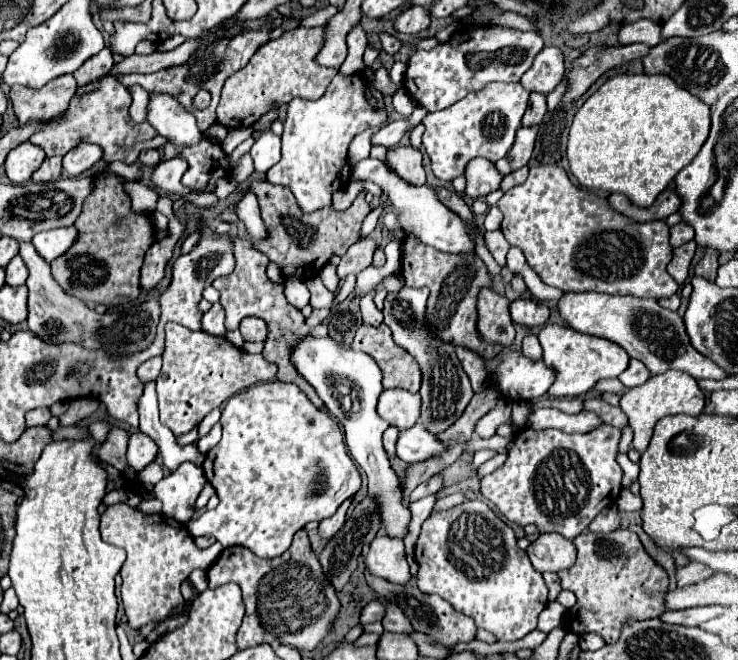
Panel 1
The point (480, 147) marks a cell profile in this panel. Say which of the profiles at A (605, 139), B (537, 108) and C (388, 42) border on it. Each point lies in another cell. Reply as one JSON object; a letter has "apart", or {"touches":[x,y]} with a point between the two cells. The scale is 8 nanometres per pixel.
{"A":"apart","B":{"touches":[525,109]},"C":"apart"}

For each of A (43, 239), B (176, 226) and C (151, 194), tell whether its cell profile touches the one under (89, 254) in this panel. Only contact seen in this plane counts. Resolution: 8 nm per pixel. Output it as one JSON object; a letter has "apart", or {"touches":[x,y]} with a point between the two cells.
{"A":{"touches":[70,246]},"B":{"touches":[142,265]},"C":{"touches":[130,202]}}

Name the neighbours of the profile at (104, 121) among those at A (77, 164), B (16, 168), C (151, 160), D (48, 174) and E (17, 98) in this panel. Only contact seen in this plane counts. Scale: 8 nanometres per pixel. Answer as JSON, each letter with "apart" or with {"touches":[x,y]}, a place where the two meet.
{"A":{"touches":[89,142]},"B":{"touches":[38,146]},"C":{"touches":[148,148]},"D":{"touches":[54,156]},"E":{"touches":[68,105]}}

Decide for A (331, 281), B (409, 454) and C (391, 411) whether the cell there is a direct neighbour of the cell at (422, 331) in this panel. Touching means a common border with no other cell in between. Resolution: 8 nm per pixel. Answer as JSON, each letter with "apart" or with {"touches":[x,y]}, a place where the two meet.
{"A":"apart","B":{"touches":[427,429]},"C":{"touches":[420,406]}}

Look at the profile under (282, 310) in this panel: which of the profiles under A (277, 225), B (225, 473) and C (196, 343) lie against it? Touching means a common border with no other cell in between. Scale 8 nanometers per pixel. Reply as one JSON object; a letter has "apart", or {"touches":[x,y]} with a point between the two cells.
{"A":{"touches":[259,250]},"B":{"touches":[297,386]},"C":{"touches":[272,363]}}

